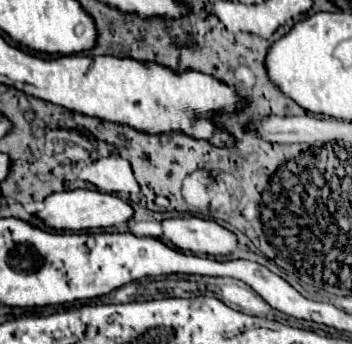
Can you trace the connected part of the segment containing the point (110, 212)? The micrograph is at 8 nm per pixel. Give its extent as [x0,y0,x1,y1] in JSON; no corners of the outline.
[37,189,133,231]

